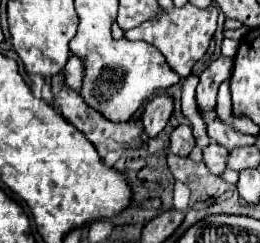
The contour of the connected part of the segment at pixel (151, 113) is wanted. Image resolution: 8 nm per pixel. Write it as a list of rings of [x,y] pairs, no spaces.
[[[161,92],[153,96],[141,112],[141,122],[147,136],[157,136],[169,122],[173,114],[173,96],[169,92]]]

